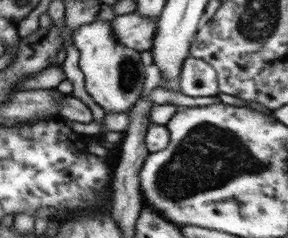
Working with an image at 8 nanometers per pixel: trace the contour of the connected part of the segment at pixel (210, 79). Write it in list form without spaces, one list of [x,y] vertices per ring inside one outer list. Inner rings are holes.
[[[189,57],[182,67],[181,93],[191,97],[217,96],[217,76],[215,68],[206,60]]]

